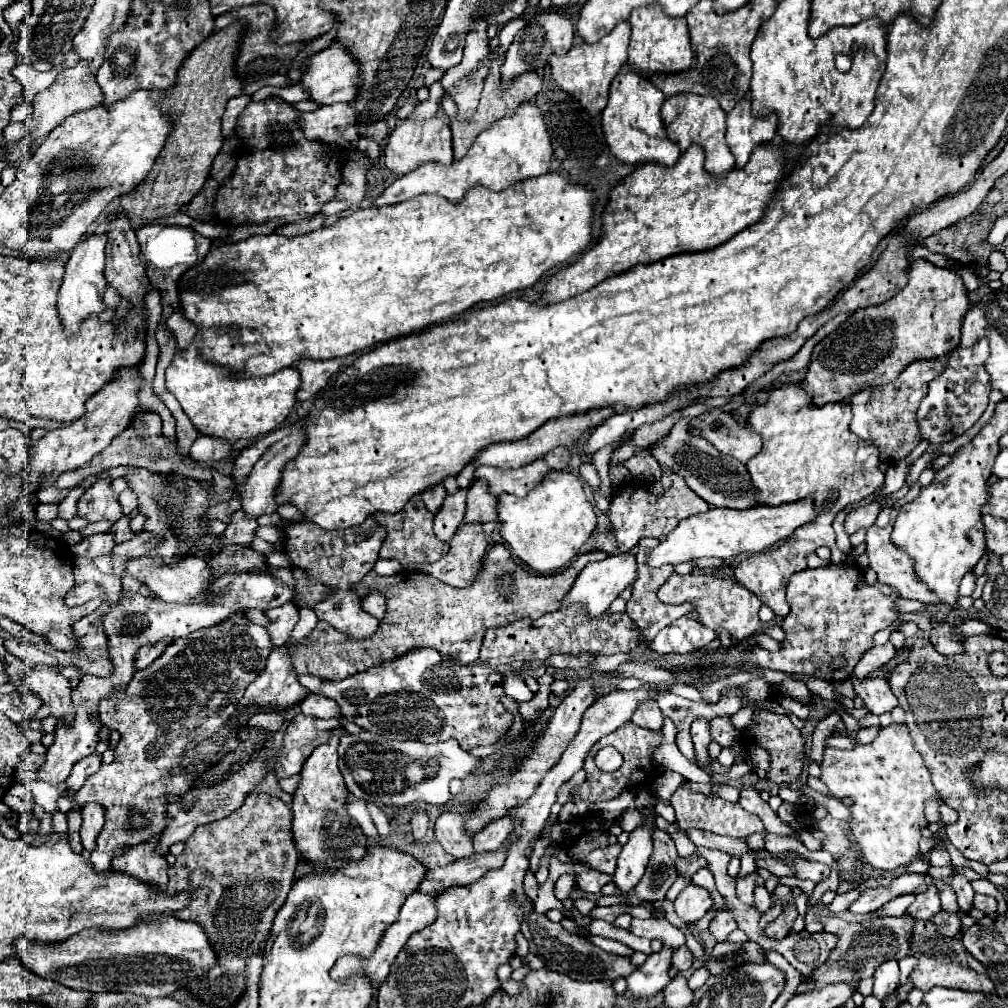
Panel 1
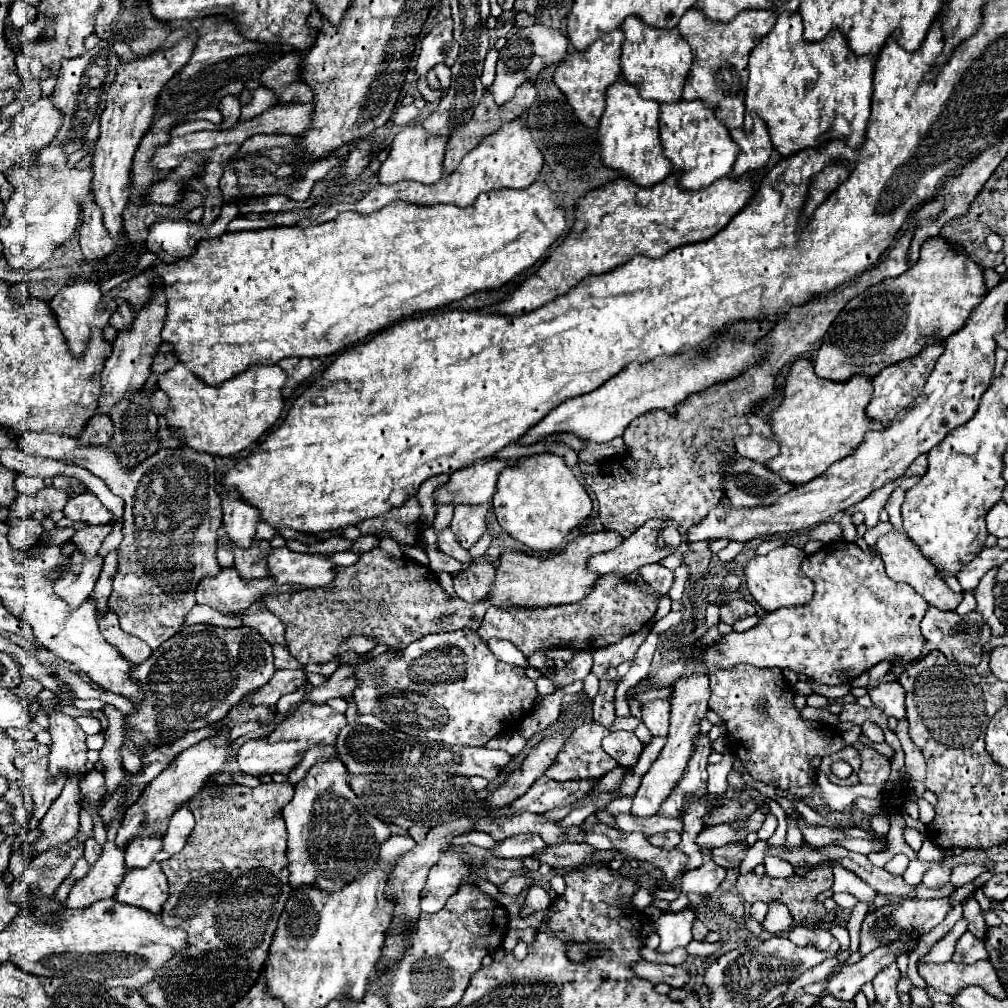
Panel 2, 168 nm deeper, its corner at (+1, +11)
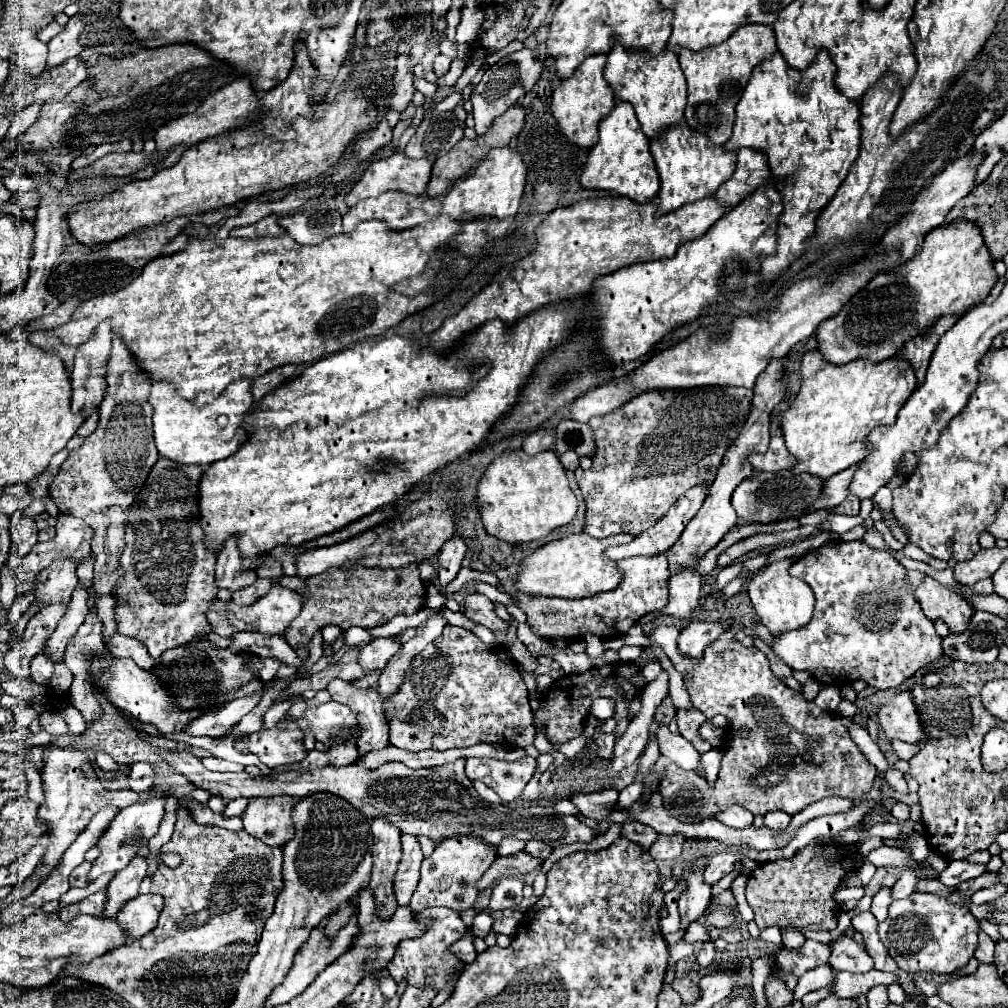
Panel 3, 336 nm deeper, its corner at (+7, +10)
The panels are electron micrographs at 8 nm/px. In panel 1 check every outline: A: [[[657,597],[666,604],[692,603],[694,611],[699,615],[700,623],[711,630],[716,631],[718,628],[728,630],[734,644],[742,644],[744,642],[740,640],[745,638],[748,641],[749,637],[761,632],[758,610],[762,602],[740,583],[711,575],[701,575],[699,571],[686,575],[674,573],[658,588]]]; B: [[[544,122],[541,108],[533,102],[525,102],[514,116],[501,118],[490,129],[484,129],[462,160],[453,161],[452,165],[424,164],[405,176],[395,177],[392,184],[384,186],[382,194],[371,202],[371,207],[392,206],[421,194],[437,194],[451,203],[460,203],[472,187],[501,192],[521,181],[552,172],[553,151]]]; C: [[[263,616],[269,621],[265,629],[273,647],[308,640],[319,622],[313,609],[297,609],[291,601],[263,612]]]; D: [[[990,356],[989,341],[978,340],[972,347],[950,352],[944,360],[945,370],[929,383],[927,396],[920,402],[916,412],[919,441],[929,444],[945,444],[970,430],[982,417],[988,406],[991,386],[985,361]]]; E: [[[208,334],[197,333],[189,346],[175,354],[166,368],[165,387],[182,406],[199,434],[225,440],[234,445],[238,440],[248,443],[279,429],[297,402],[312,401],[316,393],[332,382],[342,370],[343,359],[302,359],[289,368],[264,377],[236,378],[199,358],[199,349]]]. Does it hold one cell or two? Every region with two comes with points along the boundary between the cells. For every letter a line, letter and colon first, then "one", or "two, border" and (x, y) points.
A: one
B: one
C: two, border (299, 609), (297, 621), (286, 641)
D: one
E: two, border (290, 367), (298, 373), (300, 378), (295, 392), (295, 398), (298, 401)

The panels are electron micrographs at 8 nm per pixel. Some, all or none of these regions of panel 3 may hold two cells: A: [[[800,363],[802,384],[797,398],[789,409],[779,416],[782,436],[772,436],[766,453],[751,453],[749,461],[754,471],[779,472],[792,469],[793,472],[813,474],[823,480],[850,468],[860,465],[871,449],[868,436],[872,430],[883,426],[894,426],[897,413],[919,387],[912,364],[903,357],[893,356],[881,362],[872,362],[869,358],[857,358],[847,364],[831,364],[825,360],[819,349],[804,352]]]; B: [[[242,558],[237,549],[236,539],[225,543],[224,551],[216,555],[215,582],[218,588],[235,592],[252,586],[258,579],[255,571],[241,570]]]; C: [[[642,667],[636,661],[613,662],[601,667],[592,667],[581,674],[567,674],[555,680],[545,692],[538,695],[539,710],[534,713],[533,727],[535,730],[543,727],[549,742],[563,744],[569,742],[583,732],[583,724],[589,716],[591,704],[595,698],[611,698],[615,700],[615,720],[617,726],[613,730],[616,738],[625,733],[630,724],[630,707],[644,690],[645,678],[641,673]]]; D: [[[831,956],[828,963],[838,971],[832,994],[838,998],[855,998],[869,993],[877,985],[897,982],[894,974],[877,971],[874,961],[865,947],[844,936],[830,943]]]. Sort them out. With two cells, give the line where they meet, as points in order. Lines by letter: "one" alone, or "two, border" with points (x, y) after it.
A: two, border (783, 436), (786, 448), (797, 461), (792, 469)
B: one
C: one
D: two, border (873, 969), (864, 972), (844, 970), (838, 973)

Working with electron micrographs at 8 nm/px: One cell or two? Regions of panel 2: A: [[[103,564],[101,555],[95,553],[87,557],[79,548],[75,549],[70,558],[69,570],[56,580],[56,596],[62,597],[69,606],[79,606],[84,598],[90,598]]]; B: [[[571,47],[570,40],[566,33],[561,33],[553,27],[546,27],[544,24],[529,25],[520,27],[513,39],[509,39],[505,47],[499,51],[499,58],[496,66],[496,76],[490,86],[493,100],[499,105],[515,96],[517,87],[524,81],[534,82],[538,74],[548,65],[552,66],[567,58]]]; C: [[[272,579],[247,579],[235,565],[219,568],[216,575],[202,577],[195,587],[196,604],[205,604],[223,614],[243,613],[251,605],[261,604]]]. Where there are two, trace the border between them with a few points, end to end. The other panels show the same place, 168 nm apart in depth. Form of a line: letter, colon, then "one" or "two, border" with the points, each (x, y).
A: one
B: one
C: one

